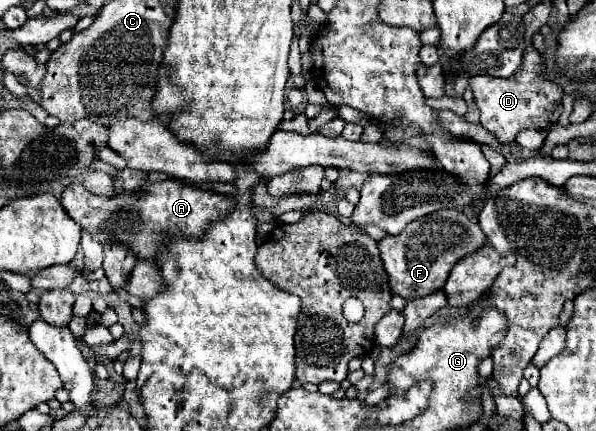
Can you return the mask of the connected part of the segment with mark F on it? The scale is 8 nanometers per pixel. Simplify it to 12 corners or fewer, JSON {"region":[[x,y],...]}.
{"region":[[458,210],[412,220],[378,248],[392,294],[428,296],[486,236]]}

